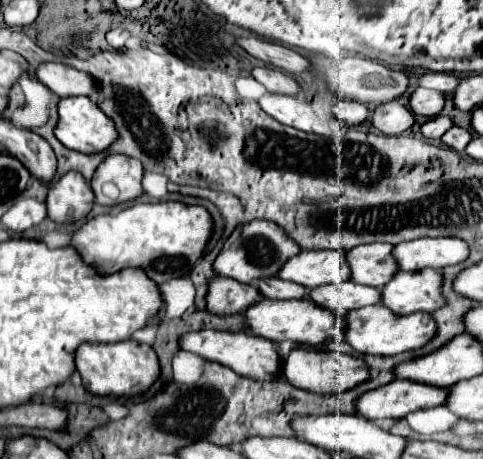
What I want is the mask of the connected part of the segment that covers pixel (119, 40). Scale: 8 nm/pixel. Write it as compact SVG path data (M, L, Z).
M111 29L111 31L107 33L107 41L109 41L109 45L115 47L115 49L123 49L129 37L131 37L131 33L129 33L127 29Z

